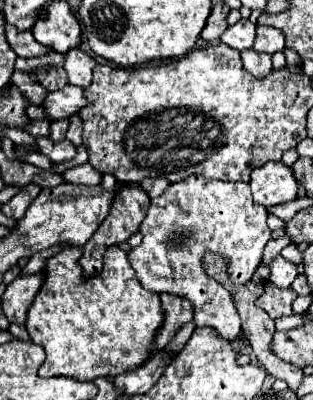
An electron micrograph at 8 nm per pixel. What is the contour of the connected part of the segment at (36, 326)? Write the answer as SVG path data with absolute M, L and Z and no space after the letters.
M65 247L47 261L45 285L27 313L31 341L47 353L39 377L71 377L95 381L97 377L117 377L137 369L153 355L155 335L163 325L163 309L157 293L139 285L127 253L111 247L105 253L105 269L99 277L81 277L81 249Z

